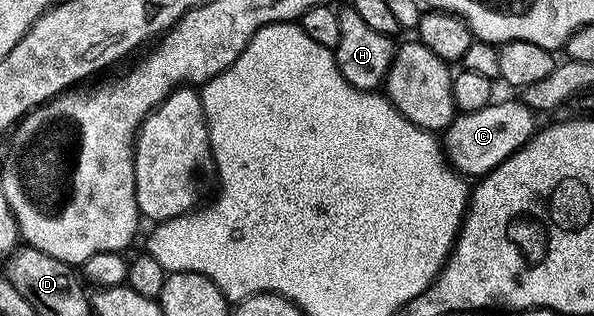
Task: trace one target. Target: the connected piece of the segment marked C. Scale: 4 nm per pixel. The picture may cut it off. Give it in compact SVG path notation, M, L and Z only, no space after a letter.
M512 99L506 100L505 103L493 101L477 111L466 111L457 114L449 127L442 133L442 146L448 162L452 165L453 171L465 177L471 177L471 175L483 177L498 165L502 165L502 161L509 159L519 147L526 145L529 139L536 134L537 130L538 122L536 123L531 109L526 104L515 103Z

